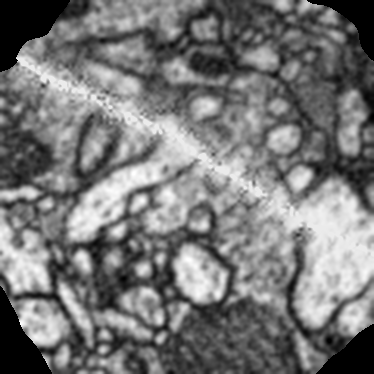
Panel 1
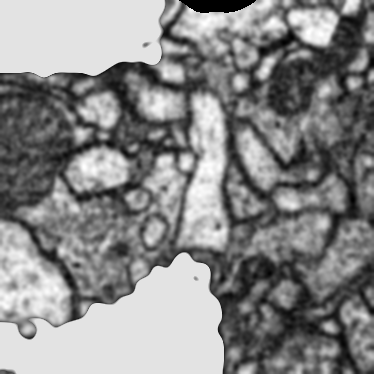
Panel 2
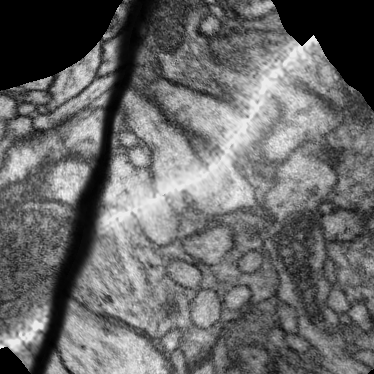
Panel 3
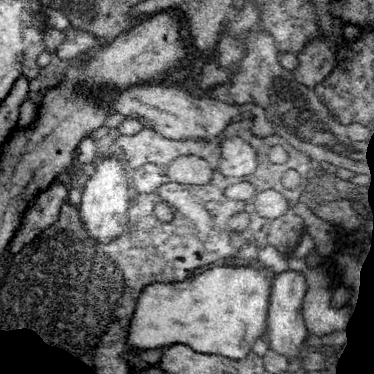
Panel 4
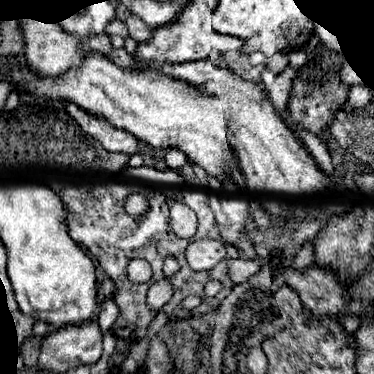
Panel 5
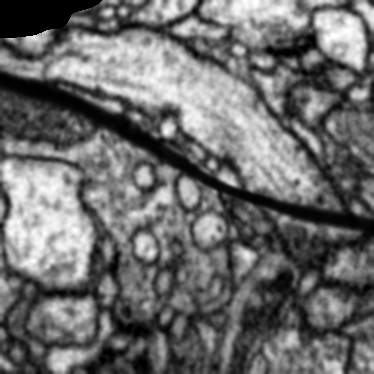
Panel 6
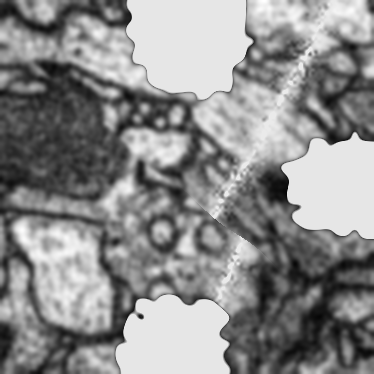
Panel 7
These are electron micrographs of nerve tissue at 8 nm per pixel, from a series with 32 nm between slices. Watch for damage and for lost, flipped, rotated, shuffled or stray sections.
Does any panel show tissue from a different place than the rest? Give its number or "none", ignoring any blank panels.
none

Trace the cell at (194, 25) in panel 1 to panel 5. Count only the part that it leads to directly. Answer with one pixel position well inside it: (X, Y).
(317, 291)

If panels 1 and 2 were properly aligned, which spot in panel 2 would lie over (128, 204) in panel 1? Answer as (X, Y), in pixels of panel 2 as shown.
(192, 148)

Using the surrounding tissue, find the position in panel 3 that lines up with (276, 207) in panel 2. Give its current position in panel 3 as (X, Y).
(271, 165)

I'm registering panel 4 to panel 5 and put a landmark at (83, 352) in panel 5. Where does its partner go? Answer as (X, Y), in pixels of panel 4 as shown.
(294, 298)

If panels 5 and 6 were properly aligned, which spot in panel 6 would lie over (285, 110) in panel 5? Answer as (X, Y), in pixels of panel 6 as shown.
(281, 111)

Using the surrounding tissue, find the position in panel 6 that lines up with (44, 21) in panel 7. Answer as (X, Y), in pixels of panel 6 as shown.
(27, 42)

